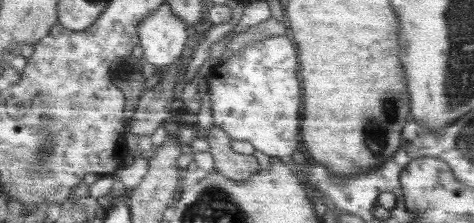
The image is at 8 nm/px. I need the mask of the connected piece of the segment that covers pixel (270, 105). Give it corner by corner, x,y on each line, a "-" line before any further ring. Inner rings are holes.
273,36
253,42
241,48
225,62
209,62
204,69
209,95
213,124
227,132
233,141
245,140
253,144
255,150
271,158
287,158
297,150
299,144
299,108
301,108
301,88
297,80
297,54
291,46
289,36

